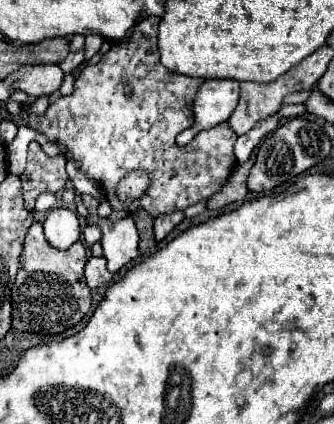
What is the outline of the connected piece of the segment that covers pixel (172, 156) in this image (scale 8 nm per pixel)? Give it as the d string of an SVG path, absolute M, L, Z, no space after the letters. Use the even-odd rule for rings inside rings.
M147 16L141 22L135 24L131 38L127 42L113 42L111 50L101 58L95 66L85 66L77 78L75 88L69 96L57 98L49 110L43 116L29 114L27 126L35 132L43 134L51 144L59 146L63 154L71 156L77 164L77 168L91 180L99 182L107 194L107 200L111 202L113 210L129 210L145 208L153 218L161 214L169 214L175 210L185 210L187 206L211 198L227 180L235 166L235 154L233 144L237 140L235 132L231 132L231 126L227 122L201 130L187 146L177 146L175 138L179 132L187 130L195 122L193 114L193 100L197 96L199 86L203 84L201 78L189 78L177 72L171 72L163 68L159 62L159 50L157 50L157 24L159 18ZM129 86L129 94L125 88ZM143 170L149 176L149 188L143 192L137 200L119 200L117 196L117 184L131 172Z

